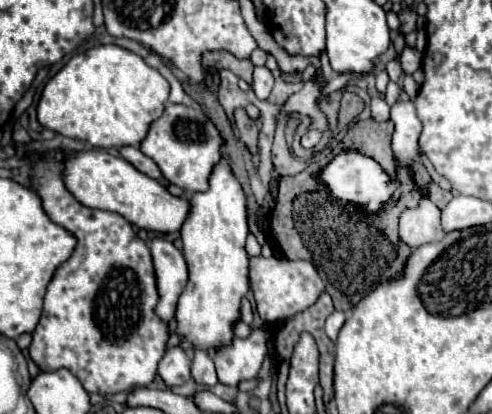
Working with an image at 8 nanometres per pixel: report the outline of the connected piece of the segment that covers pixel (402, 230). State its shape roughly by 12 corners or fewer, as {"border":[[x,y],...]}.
{"border":[[429,198],[399,216],[399,238],[413,250],[443,236]]}

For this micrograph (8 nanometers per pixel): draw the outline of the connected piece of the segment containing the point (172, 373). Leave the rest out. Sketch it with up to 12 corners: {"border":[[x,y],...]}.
{"border":[[171,348],[157,374],[173,388],[191,378],[191,358]]}

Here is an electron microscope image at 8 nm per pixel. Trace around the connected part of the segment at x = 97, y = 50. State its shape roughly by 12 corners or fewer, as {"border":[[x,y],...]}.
{"border":[[121,46],[47,82],[41,126],[97,148],[139,146],[169,82]]}

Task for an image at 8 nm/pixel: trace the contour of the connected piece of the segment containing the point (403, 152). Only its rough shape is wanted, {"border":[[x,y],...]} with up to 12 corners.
{"border":[[413,102],[391,108],[395,170],[421,158],[421,122]]}

